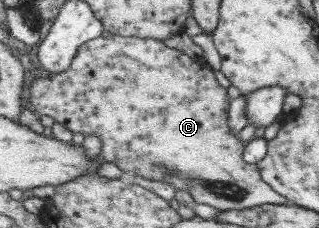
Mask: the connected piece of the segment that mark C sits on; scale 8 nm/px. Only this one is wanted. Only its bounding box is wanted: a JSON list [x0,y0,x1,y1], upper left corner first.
[27,35,288,211]

